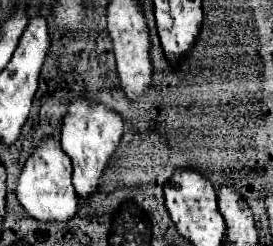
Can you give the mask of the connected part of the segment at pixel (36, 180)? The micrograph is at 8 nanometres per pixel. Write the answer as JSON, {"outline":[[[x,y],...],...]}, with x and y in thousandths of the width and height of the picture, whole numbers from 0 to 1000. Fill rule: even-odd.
{"outline":[[[158,561],[150,585],[99,642],[62,756],[62,805],[99,870],[150,902],[245,902],[282,862],[289,797],[260,748],[260,642],[231,626],[209,561]]]}

